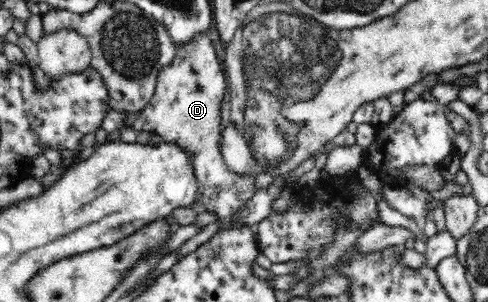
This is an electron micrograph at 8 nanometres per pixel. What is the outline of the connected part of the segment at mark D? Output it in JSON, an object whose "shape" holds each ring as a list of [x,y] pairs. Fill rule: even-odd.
{"shape":[[[201,31],[187,43],[179,45],[176,57],[160,71],[153,97],[138,112],[132,127],[138,132],[150,131],[159,135],[164,143],[181,144],[181,147],[192,153],[198,181],[197,196],[209,212],[216,213],[217,220],[224,221],[221,228],[225,228],[235,224],[229,220],[231,213],[235,213],[241,203],[245,203],[245,199],[256,192],[256,177],[234,174],[221,158],[221,103],[228,88],[221,61],[206,32]]]}

